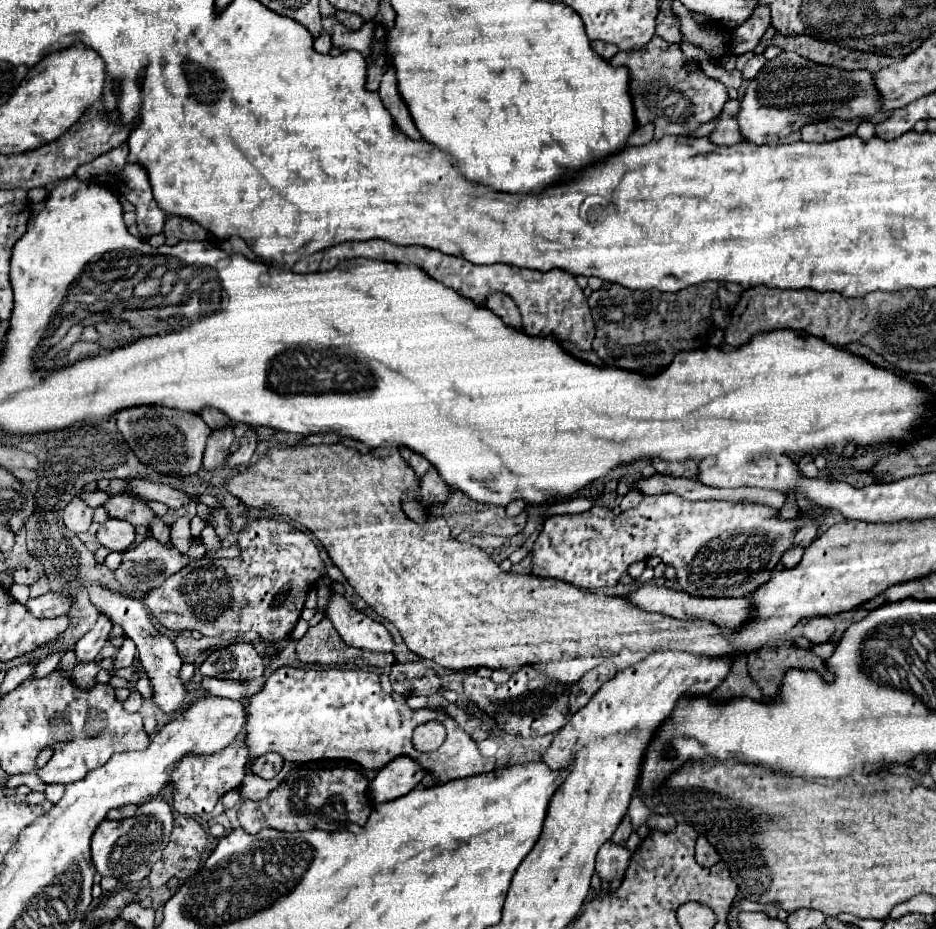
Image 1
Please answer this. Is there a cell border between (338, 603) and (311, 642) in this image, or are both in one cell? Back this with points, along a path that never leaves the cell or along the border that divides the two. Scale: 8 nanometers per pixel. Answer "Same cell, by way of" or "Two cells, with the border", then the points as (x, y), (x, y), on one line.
Two cells, with the border (326, 616), (330, 618), (331, 624), (334, 625), (346, 645), (368, 651), (392, 652)

